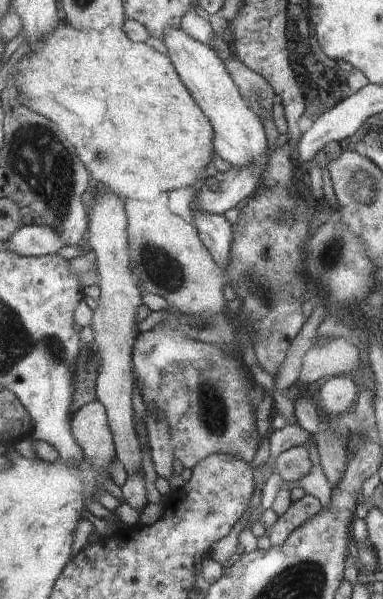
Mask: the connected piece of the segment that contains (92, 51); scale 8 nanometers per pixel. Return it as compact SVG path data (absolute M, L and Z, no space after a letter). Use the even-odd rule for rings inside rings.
M63 22L58 24L57 30L52 35L49 35L44 40L38 40L28 56L28 59L20 62L20 74L16 76L18 88L21 88L22 92L21 100L29 108L32 108L34 112L38 112L41 116L52 120L58 126L58 129L62 128L61 134L66 132L66 139L70 140L70 144L74 144L74 148L78 148L78 152L82 152L82 160L89 166L90 176L94 178L98 187L119 194L125 199L153 201L164 192L168 193L176 190L176 188L190 187L202 179L204 169L212 162L214 154L217 153L214 144L213 122L206 116L193 94L189 92L184 82L181 81L180 74L176 74L177 70L174 70L170 57L166 54L156 52L152 46L148 46L146 43L137 43L130 40L123 28L110 26L106 30L102 30L102 32L97 32L96 30L78 30L78 28L72 28L68 23Z

